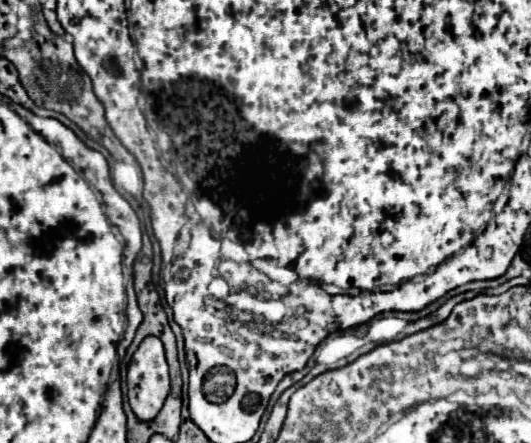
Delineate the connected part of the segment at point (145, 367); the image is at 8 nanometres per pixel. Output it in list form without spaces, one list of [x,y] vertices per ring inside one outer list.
[[[149,336],[141,342],[139,350],[133,354],[133,360],[127,370],[127,386],[129,386],[129,404],[137,420],[149,422],[157,416],[157,412],[163,408],[163,402],[169,394],[169,370],[165,362],[163,344],[159,338]]]

